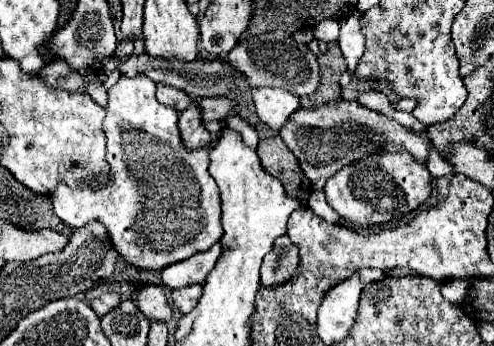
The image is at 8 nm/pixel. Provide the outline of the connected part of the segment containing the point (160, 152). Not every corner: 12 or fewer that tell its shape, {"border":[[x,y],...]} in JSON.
{"border":[[149,77],[109,91],[109,181],[49,195],[147,271],[221,239],[219,139],[187,149]]}

